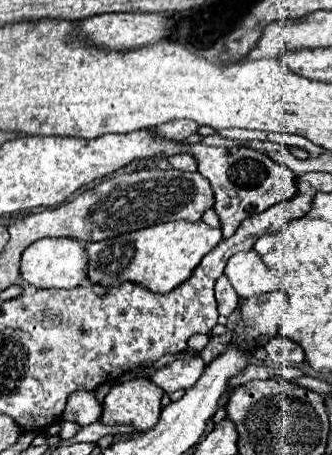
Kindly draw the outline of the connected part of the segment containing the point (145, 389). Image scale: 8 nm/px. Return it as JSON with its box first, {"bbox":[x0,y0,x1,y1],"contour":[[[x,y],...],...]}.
{"bbox":[101,379,163,431],"contour":[[[133,379],[113,385],[103,403],[101,421],[125,423],[137,431],[149,431],[159,421],[163,391],[149,379]]]}

